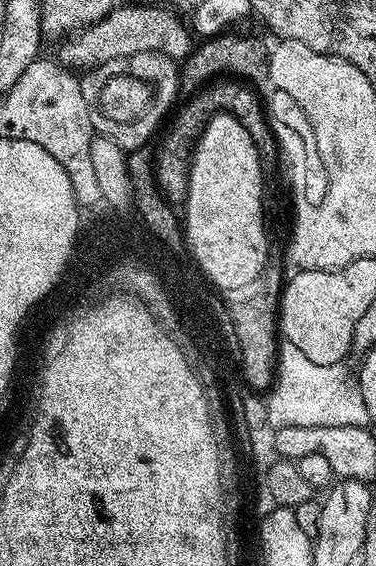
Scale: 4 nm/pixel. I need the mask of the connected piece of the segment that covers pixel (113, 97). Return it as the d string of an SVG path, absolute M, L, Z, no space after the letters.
M143 52L130 58L120 59L115 69L117 71L94 94L92 91L92 105L96 113L98 110L105 117L94 117L93 129L98 135L119 144L122 150L132 152L146 145L145 141L156 132L157 125L161 121L164 123L167 115L174 109L173 101L177 98L177 82L179 83L179 66L174 59L168 58L165 54Z

